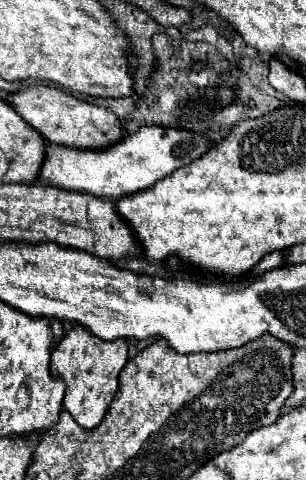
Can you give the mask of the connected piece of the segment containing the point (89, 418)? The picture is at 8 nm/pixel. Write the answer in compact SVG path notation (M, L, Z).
M74 326L56 346L50 358L50 370L52 374L58 374L66 382L64 408L72 414L72 418L80 426L90 430L102 422L112 398L120 388L118 376L126 362L128 362L128 342L124 338L106 342L92 336L84 326Z

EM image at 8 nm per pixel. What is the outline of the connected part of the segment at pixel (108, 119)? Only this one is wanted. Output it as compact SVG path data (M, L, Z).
M28 86L20 92L8 94L6 102L14 108L18 116L22 116L28 126L32 126L46 142L52 144L64 144L74 148L104 148L122 138L120 118L114 112L94 104L86 104L58 88Z

